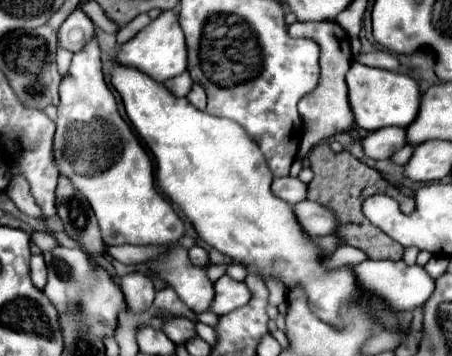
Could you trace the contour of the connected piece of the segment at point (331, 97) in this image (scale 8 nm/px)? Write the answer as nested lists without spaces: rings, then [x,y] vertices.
[[[298,21],[288,27],[288,33],[292,37],[310,37],[320,45],[320,83],[312,93],[304,95],[298,103],[298,113],[306,125],[306,131],[298,149],[298,157],[304,159],[308,151],[322,139],[328,139],[342,131],[350,131],[354,127],[354,115],[348,103],[348,89],[344,81],[346,71],[352,65],[352,49],[350,49],[350,39],[346,31],[332,21],[310,21],[310,23]]]

